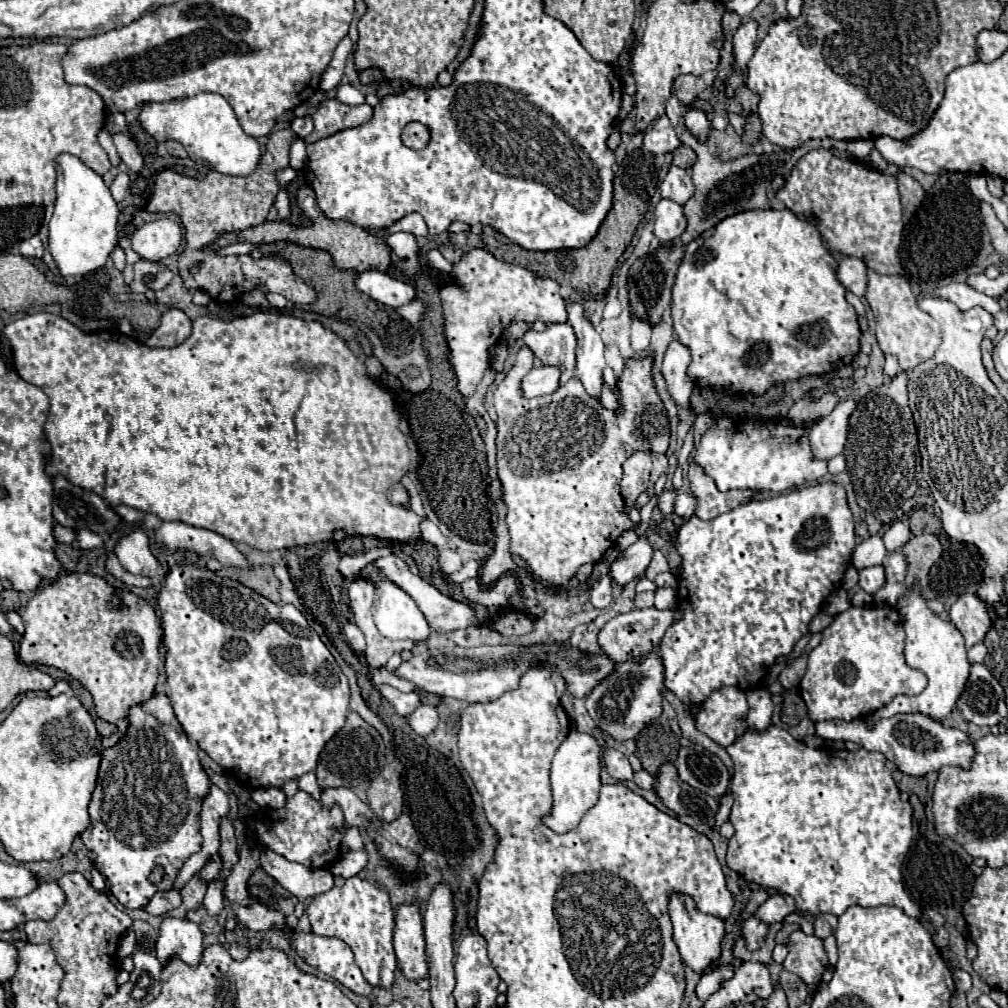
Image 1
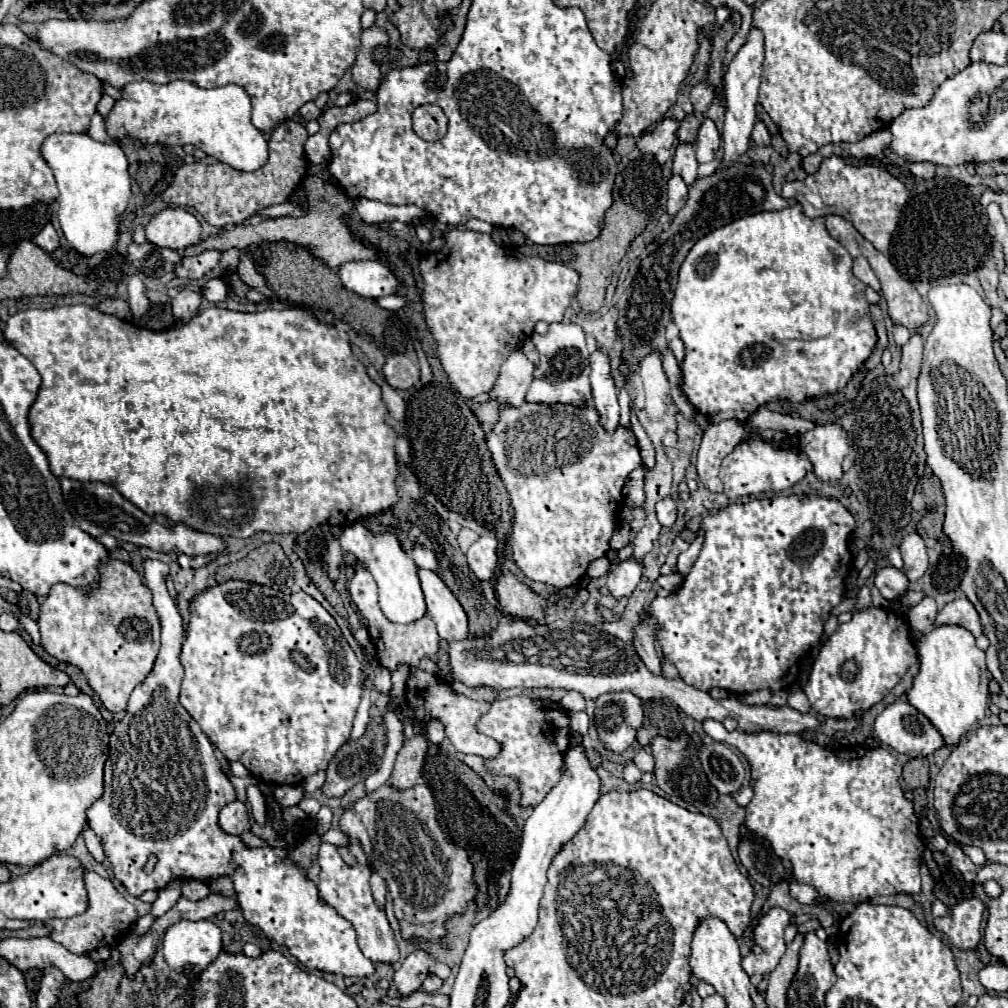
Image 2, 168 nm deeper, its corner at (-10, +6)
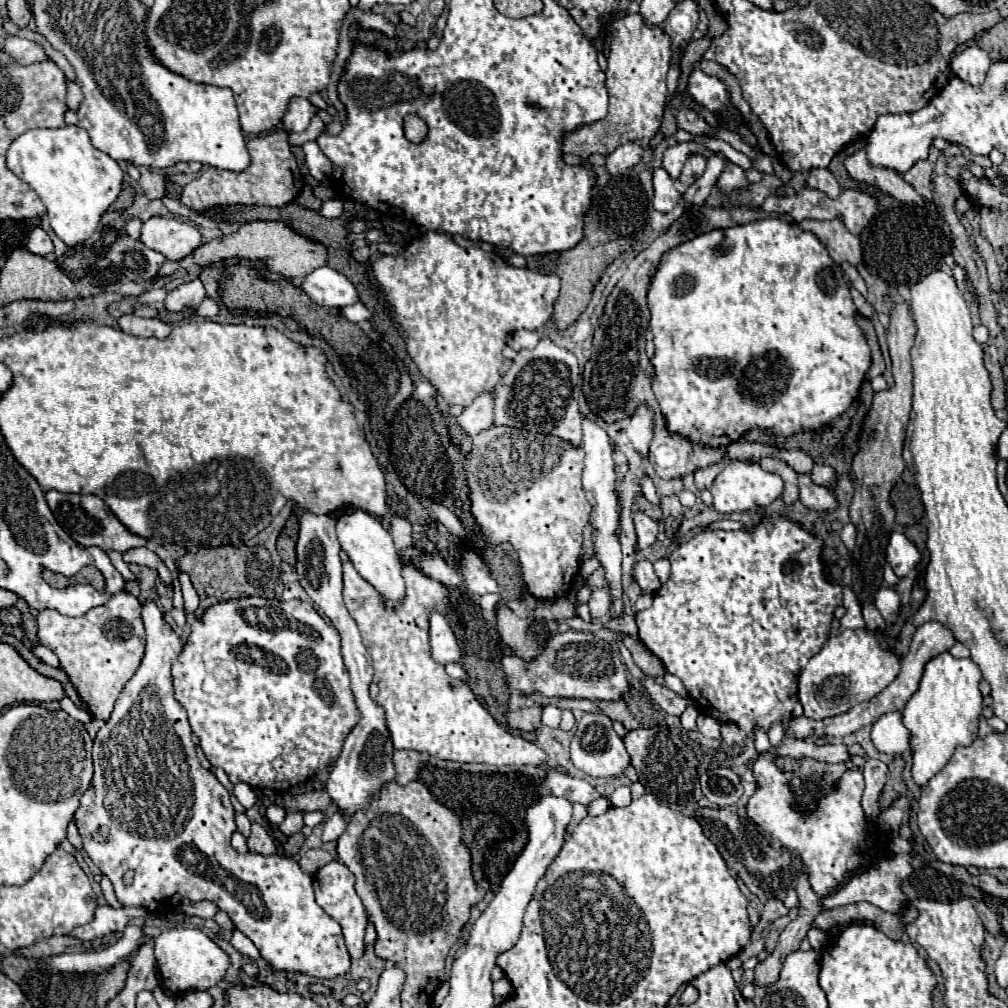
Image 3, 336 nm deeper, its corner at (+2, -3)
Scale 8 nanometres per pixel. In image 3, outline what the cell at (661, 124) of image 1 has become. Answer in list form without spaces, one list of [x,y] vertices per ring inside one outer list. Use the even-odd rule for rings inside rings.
[[[624,144],[624,146],[618,146],[612,154],[606,156],[606,172],[616,176],[616,174],[622,174],[624,170],[640,164],[640,162],[650,162],[654,158],[652,150],[642,150],[640,146],[636,144]]]

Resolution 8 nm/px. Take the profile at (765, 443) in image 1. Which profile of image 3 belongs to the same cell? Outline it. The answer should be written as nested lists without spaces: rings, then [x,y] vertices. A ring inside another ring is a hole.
[[[734,460],[716,476],[716,480],[710,488],[710,494],[714,496],[714,510],[716,512],[732,514],[732,512],[748,512],[752,508],[768,506],[782,494],[782,490],[784,490],[784,484],[782,484],[780,476],[764,472],[758,464]]]

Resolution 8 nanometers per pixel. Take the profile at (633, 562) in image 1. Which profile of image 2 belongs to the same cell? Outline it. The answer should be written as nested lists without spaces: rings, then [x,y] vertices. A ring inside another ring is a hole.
[[[632,557],[620,561],[614,571],[608,573],[608,589],[610,589],[610,595],[614,595],[616,599],[622,599],[622,597],[628,597],[632,595],[634,587],[640,583],[640,577],[642,577],[642,561],[636,561]]]

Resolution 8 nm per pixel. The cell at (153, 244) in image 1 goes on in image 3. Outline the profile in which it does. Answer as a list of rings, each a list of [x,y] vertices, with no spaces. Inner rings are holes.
[[[162,216],[144,222],[140,240],[168,260],[182,260],[202,244],[202,236],[194,224]]]

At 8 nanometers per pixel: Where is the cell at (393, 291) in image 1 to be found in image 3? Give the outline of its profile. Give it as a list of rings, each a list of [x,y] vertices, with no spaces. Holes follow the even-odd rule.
[[[320,266],[312,270],[312,274],[306,274],[298,288],[306,292],[312,302],[326,308],[344,308],[358,302],[354,284],[330,266]]]

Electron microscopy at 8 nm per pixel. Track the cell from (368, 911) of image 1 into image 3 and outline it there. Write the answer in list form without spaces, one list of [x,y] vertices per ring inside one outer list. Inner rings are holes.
[[[332,860],[330,864],[326,864],[314,874],[314,892],[316,892],[316,902],[322,906],[322,910],[342,926],[342,934],[346,938],[350,956],[360,958],[364,954],[364,932],[366,932],[368,916],[360,896],[354,890],[354,874],[342,862]]]

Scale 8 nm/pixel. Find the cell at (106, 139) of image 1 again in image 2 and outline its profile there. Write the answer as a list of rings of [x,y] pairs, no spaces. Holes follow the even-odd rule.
[[[96,113],[96,115],[92,117],[92,125],[90,125],[88,135],[90,135],[94,141],[108,141],[108,143],[120,145],[120,141],[118,141],[118,139],[108,137],[108,131],[106,131],[106,125],[104,125],[104,117],[102,117],[100,113]]]

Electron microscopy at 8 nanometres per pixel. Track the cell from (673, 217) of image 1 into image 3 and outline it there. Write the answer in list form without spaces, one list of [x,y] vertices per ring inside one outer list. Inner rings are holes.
[[[656,168],[652,174],[652,182],[654,182],[654,208],[660,212],[670,212],[680,200],[680,192],[676,190],[674,180],[664,168]]]

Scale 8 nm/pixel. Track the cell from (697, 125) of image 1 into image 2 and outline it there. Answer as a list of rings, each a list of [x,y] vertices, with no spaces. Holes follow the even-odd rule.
[[[704,117],[696,141],[696,159],[698,163],[708,163],[716,157],[716,151],[720,147],[720,133],[716,129],[716,123],[710,117]]]

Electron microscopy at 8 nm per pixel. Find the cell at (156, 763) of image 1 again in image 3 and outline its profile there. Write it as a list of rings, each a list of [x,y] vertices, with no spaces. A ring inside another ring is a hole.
[[[152,600],[142,606],[142,618],[146,626],[144,658],[136,674],[120,692],[110,720],[94,738],[94,776],[90,788],[80,800],[80,808],[74,814],[84,852],[102,870],[102,874],[110,878],[122,906],[136,906],[162,914],[172,912],[182,898],[212,900],[232,918],[236,928],[246,934],[258,950],[262,950],[262,958],[272,964],[272,968],[302,972],[318,980],[346,974],[350,970],[350,954],[346,950],[340,924],[316,904],[312,878],[300,870],[298,862],[286,858],[284,854],[240,856],[230,846],[230,836],[236,830],[236,812],[230,796],[216,776],[198,764],[186,710],[174,698],[170,670],[182,650],[182,642],[164,622],[162,610]],[[194,852],[204,854],[206,862],[198,864],[202,858],[194,856]],[[124,870],[134,870],[134,884],[128,888],[122,882]]]

